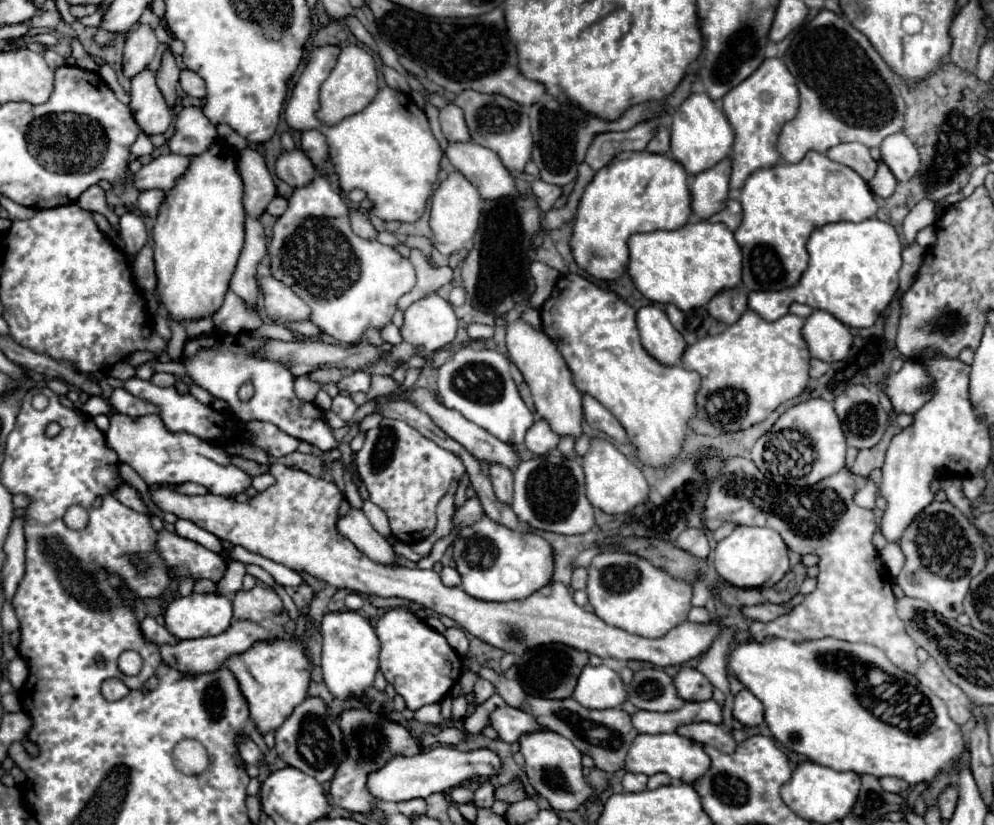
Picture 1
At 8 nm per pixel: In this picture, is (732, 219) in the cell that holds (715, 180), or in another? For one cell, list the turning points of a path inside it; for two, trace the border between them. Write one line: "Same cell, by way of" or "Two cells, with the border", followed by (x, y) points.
Two cells, with the border (708, 219), (713, 214), (716, 214), (718, 211), (721, 211), (722, 207), (724, 207), (724, 203), (728, 200), (728, 197), (732, 195)

